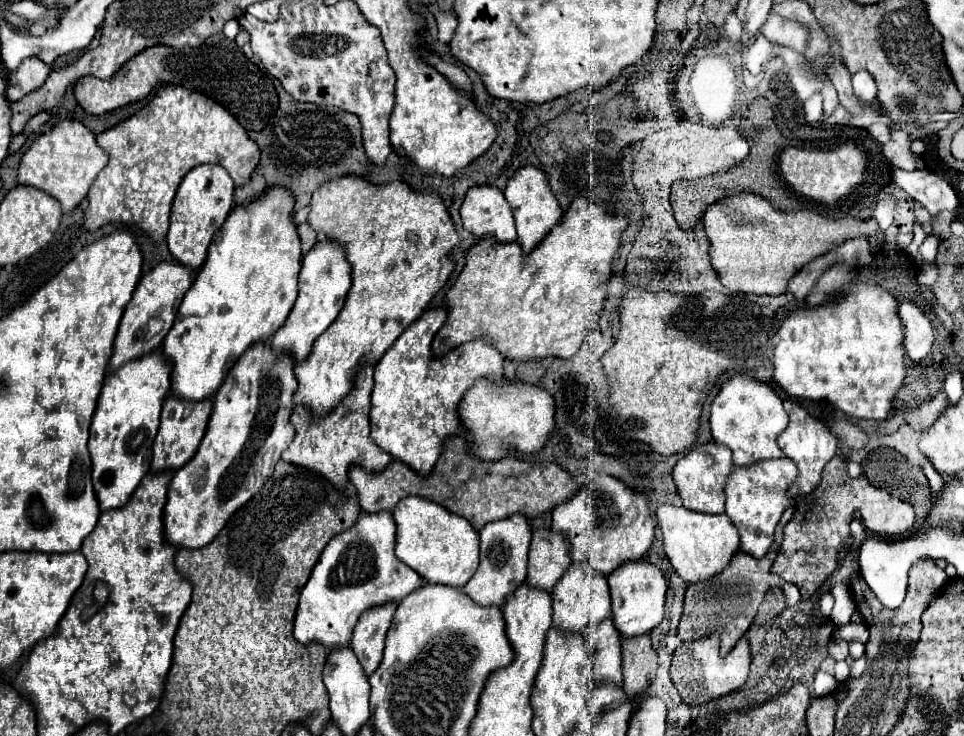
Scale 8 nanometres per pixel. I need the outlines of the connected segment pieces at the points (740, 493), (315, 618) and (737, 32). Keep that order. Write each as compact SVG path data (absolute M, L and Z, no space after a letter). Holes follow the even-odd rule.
M789 458L765 460L749 468L733 468L727 486L725 486L725 514L737 526L741 536L741 548L753 558L763 558L773 544L773 532L781 514L793 506L793 500L787 496L787 488L797 476L795 462Z
M361 512L357 522L345 532L333 536L325 546L319 562L315 564L309 582L299 596L299 608L295 616L295 638L301 644L311 640L321 642L327 648L349 646L351 628L355 620L371 606L385 602L401 602L407 594L423 586L421 576L407 564L395 558L395 520L391 512ZM353 540L353 542L345 542ZM365 542L365 544L359 544ZM367 548L367 554L357 550Z
M731 12L731 14L727 16L727 24L725 24L725 28L727 28L727 36L729 36L729 40L735 40L735 44L741 46L741 20L737 18L735 12Z

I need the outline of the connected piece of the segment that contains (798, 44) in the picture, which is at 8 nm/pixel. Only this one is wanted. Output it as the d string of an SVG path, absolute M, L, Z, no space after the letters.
M771 14L767 18L767 22L761 26L759 34L765 36L769 42L787 46L787 48L797 50L797 52L803 52L809 38L811 38L811 32L805 24L799 24L795 20L785 20L785 18L775 16L775 14Z

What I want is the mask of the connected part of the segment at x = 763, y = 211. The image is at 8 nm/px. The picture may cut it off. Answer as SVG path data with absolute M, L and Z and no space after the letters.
M739 192L715 202L703 214L703 226L711 242L711 264L731 292L745 294L785 294L787 280L807 262L827 254L849 238L873 236L879 232L874 218L825 218L811 210L781 212L763 196Z

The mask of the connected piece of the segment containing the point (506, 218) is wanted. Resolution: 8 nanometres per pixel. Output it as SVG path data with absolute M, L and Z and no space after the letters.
M483 184L469 188L461 204L461 220L465 230L479 238L493 234L501 242L517 240L511 206L497 186Z

